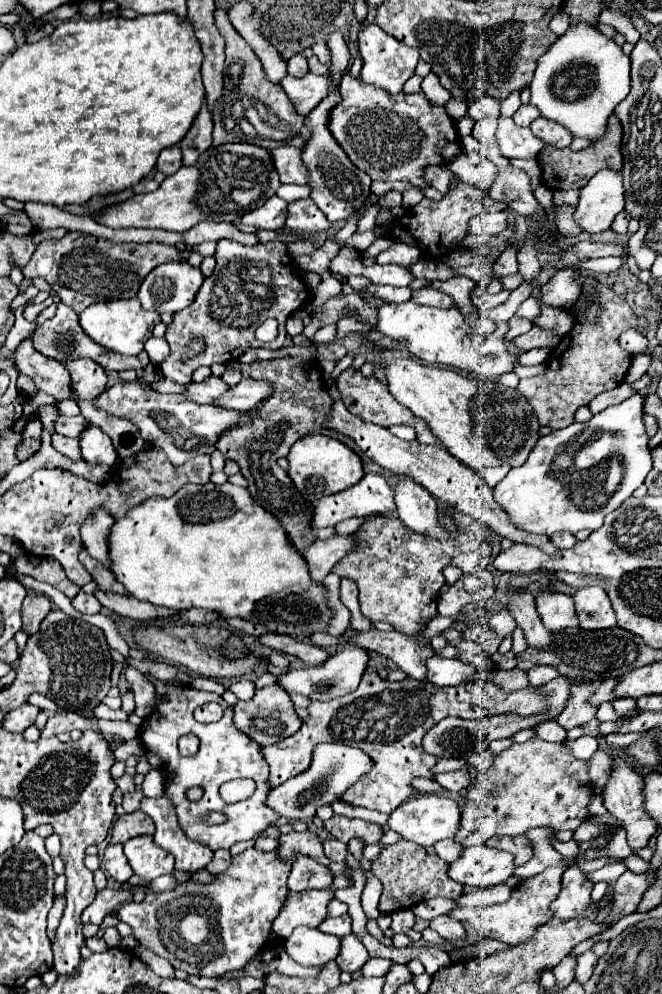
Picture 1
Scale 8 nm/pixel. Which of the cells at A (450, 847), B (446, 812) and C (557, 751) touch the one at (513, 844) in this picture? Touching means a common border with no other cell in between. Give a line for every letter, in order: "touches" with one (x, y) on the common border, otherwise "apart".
A: apart
B: apart
C: touches (503, 836)

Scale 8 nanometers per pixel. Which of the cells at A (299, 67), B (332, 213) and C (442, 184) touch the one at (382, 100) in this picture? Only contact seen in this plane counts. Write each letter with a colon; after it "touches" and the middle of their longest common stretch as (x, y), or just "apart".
A: apart
B: touches (338, 142)
C: touches (430, 166)

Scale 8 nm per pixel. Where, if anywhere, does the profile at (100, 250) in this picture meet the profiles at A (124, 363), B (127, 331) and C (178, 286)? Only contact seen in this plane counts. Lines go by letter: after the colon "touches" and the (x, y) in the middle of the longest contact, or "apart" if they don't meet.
A: touches (70, 307)
B: touches (106, 301)
C: touches (153, 269)

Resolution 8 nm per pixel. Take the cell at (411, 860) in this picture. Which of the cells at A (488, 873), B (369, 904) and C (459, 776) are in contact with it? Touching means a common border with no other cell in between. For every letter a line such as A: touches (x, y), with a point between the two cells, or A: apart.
A: touches (453, 880)
B: touches (381, 889)
C: apart

